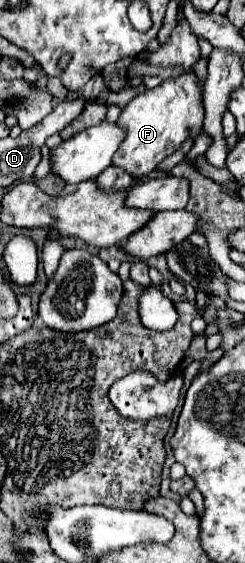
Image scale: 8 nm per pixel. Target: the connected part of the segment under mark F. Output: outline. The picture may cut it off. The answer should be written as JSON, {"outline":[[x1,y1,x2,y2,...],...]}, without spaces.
{"outline":[[184,72,176,78,164,80,160,86,146,90,142,94,138,94,120,114,118,124,126,130,126,140,120,144,120,148,116,150,112,162,114,166,124,168,128,174,148,174,152,170,156,170,156,166,172,156,176,150,180,150,180,146,188,140,188,138,196,138,202,130,202,122,204,122,204,98,202,98,202,84,198,80,198,76,194,72]]}

